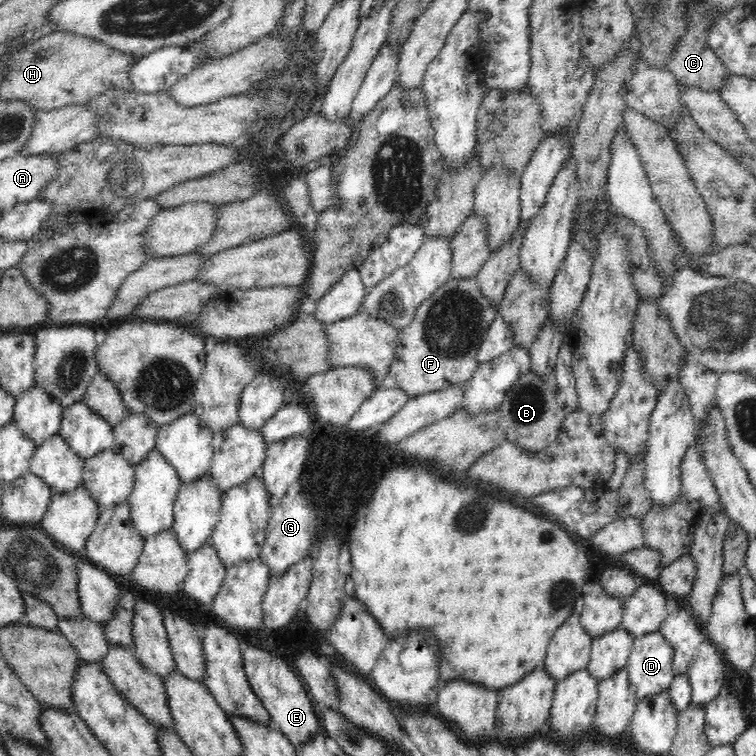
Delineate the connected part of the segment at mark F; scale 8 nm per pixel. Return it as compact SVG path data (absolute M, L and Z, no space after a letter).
M450 278L446 284L440 286L430 298L426 298L424 303L418 306L414 320L399 331L395 357L390 364L389 372L396 380L396 386L411 398L468 383L479 365L477 354L496 314L497 307L492 306L482 294L476 280Z

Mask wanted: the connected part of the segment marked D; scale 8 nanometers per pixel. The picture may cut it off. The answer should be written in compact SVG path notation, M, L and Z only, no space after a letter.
M658 630L647 636L636 638L631 647L630 658L628 659L627 671L631 691L636 698L642 699L652 694L658 694L662 690L669 690L669 685L675 677L673 670L673 649L666 641L666 638Z

